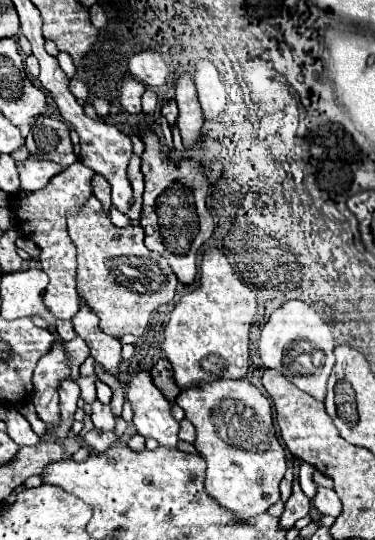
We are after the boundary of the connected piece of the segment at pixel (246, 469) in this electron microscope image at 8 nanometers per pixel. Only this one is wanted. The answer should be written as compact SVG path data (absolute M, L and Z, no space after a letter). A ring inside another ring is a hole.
M247 379L197 383L183 389L175 403L185 411L185 417L195 427L193 445L207 463L205 489L217 503L233 511L239 519L247 519L247 515L265 513L273 503L279 501L279 483L287 471L285 449L275 435L271 405L255 385L251 385ZM227 429L261 429L261 453L237 447L241 439L235 439L233 435L229 439ZM259 475L263 475L263 481L259 481Z

